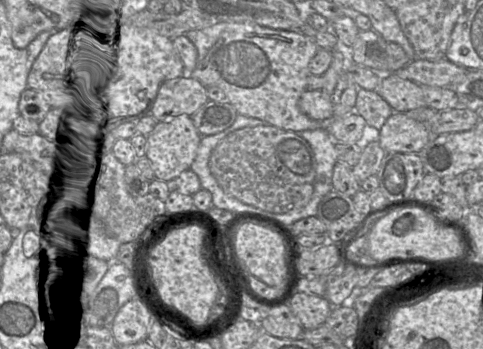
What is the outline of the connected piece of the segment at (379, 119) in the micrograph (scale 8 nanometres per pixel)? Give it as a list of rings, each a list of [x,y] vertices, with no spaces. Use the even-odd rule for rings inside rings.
[[[358,88],[354,111],[370,126],[380,129],[394,112],[388,102],[377,92]]]

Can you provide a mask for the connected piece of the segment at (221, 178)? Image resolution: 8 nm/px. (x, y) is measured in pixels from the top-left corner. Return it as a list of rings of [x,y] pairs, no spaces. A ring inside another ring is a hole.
[[[271,125],[242,128],[229,134],[211,152],[209,168],[226,193],[274,214],[306,206],[312,197],[316,177],[314,152],[300,132]]]

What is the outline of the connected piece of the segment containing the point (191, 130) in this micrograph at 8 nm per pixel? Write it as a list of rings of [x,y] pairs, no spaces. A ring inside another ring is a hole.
[[[181,115],[158,123],[146,137],[145,157],[152,163],[155,179],[171,182],[182,172],[190,169],[197,155],[202,135],[197,131],[190,116]]]

